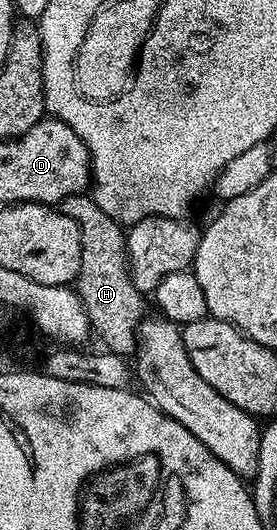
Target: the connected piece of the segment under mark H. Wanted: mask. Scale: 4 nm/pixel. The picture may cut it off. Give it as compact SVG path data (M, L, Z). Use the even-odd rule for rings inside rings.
M89 195L64 198L60 211L77 220L80 230L80 270L76 291L82 299L93 333L103 340L105 347L123 358L136 348L136 325L142 312L143 293L130 280L127 271L126 235L123 225L117 224Z

